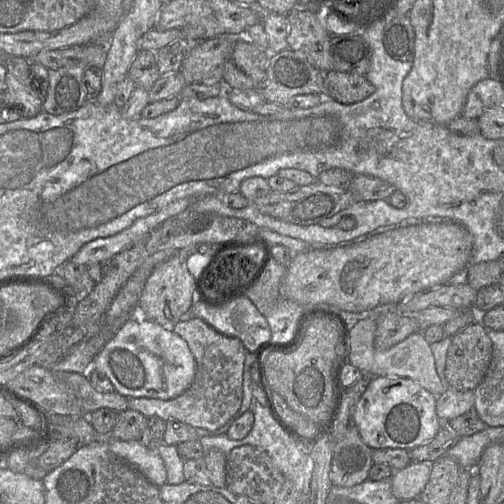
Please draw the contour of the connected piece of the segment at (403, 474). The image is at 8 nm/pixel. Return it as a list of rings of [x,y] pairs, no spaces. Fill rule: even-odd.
[[[411,462],[398,471],[393,470],[392,493],[399,502],[419,497],[430,479],[432,463]]]

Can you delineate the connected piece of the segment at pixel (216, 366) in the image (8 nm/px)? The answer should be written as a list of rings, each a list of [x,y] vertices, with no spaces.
[[[185,317],[173,329],[188,344],[197,364],[197,371],[191,386],[176,398],[169,400],[153,398],[128,398],[128,409],[141,412],[146,417],[157,416],[164,421],[178,420],[193,427],[207,430],[221,428],[240,409],[243,398],[243,372],[246,348],[241,340],[221,334],[203,320]]]

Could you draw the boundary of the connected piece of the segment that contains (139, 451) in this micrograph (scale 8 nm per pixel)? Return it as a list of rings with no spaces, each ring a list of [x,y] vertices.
[[[110,436],[102,438],[116,456],[134,467],[151,483],[157,487],[167,483],[165,464],[157,450],[150,450],[137,440],[122,441]]]

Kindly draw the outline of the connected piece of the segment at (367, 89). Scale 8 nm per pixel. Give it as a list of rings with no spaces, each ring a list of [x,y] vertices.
[[[335,69],[324,74],[325,98],[331,98],[344,104],[352,104],[362,101],[375,91],[375,87],[364,75],[340,72]]]

